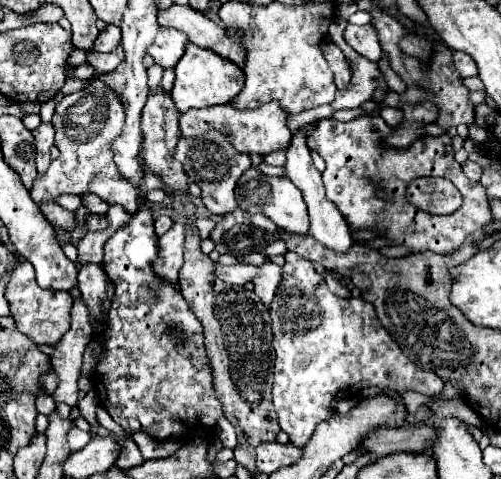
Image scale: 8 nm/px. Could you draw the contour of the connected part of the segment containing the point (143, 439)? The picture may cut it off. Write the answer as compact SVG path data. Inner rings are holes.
M133 433L133 441L139 445L139 451L143 453L143 459L169 457L177 449L175 441L159 441L159 439L149 437L147 433Z

